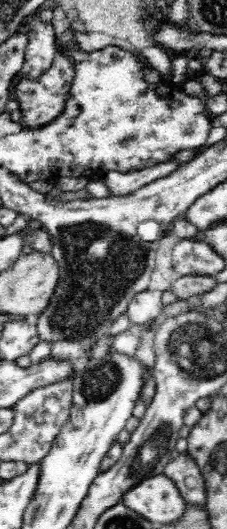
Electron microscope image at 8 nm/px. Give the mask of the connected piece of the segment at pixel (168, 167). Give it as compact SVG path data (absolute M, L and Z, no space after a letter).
M172 158L169 161L161 161L153 167L135 169L133 172L107 171L102 181L108 187L111 196L126 196L148 183L167 177L179 168L180 165Z

